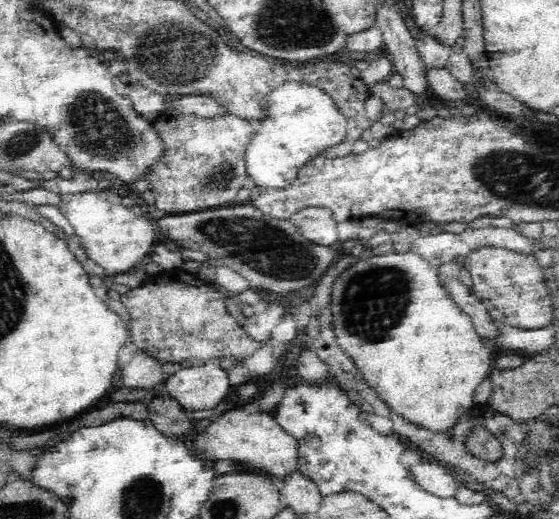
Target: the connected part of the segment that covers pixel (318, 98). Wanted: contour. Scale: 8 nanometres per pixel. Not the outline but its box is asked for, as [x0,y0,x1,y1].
[245,80,347,187]

